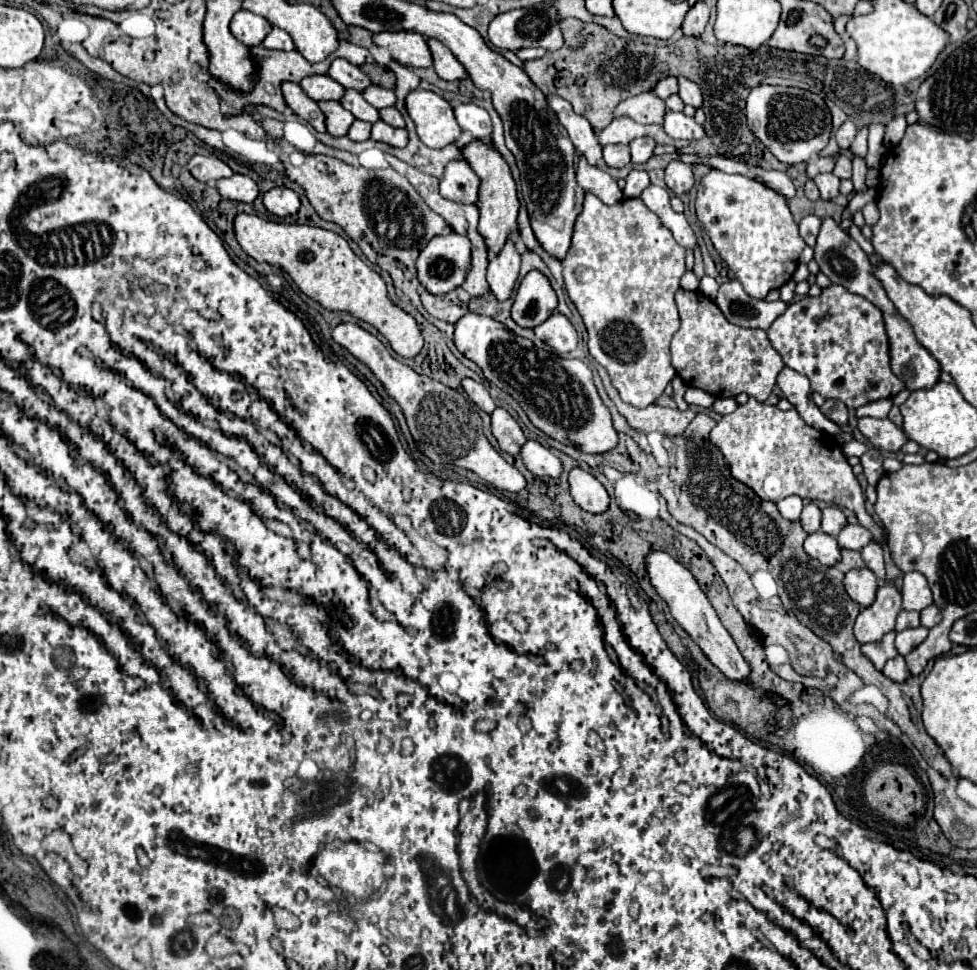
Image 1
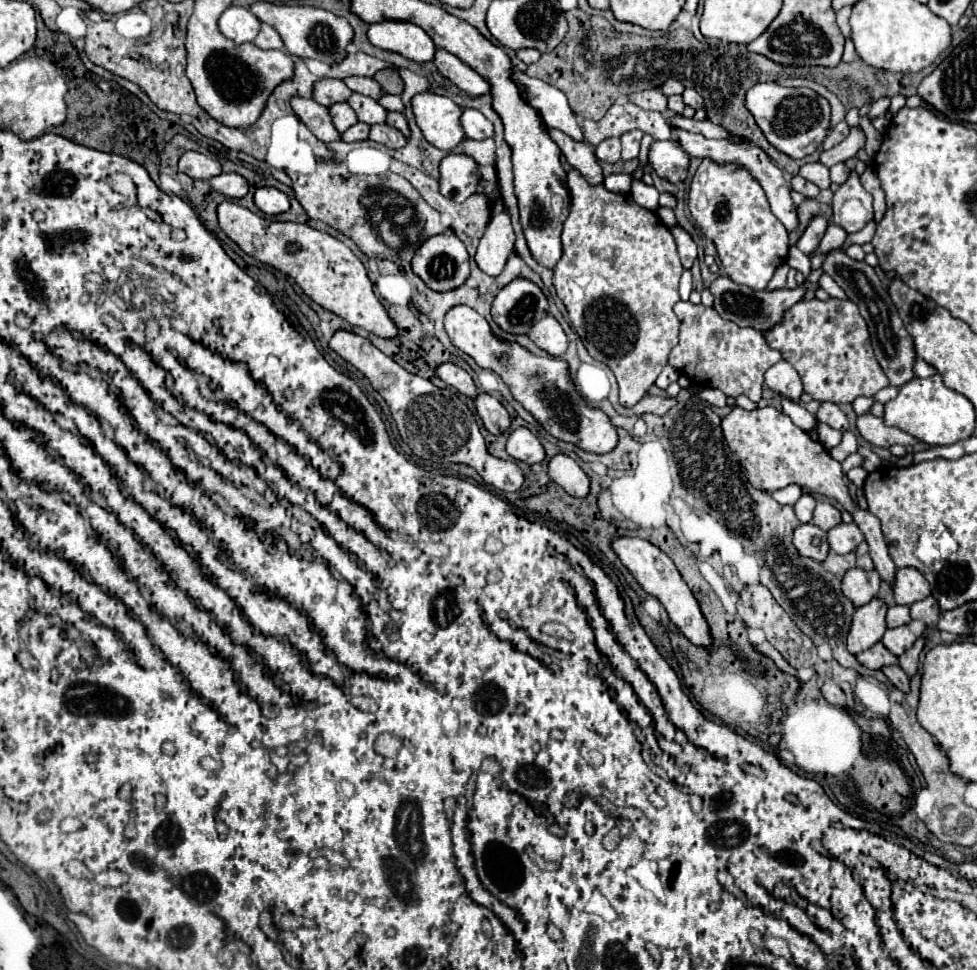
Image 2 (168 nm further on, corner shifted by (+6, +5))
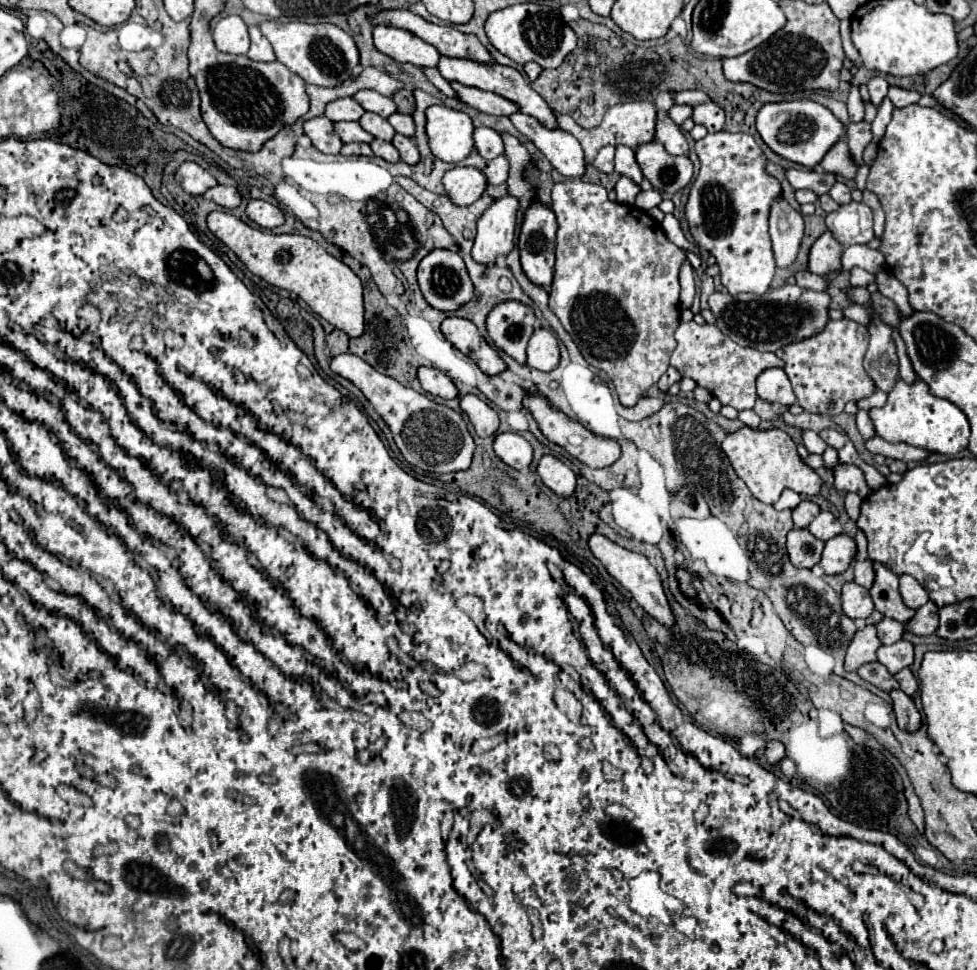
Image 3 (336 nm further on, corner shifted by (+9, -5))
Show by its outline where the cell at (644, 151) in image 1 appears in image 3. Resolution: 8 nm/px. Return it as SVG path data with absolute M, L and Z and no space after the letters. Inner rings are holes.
M617 147L617 151L615 151L615 171L621 173L623 177L629 177L637 185L643 181L641 169L637 167L637 161L635 161L631 147Z

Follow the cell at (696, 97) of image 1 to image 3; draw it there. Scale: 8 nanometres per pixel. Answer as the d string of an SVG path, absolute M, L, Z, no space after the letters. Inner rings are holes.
M703 103L701 107L693 107L693 117L691 119L695 123L705 125L709 129L709 133L723 131L723 127L725 127L725 113L715 103Z

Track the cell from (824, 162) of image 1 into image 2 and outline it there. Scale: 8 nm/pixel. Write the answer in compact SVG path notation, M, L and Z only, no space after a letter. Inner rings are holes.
M850 129L850 135L836 147L828 151L820 151L820 163L826 167L832 167L840 161L846 161L858 153L858 149L864 147L864 133L862 129Z

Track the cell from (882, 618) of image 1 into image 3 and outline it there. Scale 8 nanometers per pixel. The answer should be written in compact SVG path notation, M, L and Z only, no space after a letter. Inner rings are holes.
M867 625L863 629L859 629L851 641L851 645L847 647L847 655L845 655L845 671L857 671L861 665L865 663L873 663L875 661L875 651L879 649L881 641L877 639L875 627Z

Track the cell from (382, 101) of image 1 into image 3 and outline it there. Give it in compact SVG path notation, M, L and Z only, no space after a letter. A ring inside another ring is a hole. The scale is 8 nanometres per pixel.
M395 113L387 119L393 129L405 137L413 137L415 135L415 123L413 123L413 117L411 115L403 115L403 113Z

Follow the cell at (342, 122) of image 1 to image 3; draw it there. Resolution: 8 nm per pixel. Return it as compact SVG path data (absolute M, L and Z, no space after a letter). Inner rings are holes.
M349 121L349 123L335 123L335 131L337 131L337 135L341 137L343 143L355 143L355 141L371 143L375 139L373 135L363 131L359 123L353 123L353 121Z

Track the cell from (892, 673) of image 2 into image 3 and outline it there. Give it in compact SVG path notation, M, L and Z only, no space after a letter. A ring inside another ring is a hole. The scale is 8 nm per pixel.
M891 691L889 693L893 699L893 711L897 717L897 725L903 731L919 731L921 729L921 713L917 711L913 699L905 695L903 691Z

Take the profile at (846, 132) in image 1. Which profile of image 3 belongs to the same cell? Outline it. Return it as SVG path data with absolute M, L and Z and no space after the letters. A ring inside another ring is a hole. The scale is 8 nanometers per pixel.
M841 139L837 145L833 145L829 149L829 153L821 161L821 167L827 173L841 175L845 179L855 179L855 173L859 169L859 165L853 161L853 157L849 153L849 147L847 147L847 141L845 139Z

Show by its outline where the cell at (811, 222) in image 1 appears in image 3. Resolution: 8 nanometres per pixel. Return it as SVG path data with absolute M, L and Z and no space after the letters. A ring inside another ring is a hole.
M827 231L811 247L809 271L815 275L821 275L821 277L841 271L841 253L843 253L843 245L839 241L835 241L835 237Z

